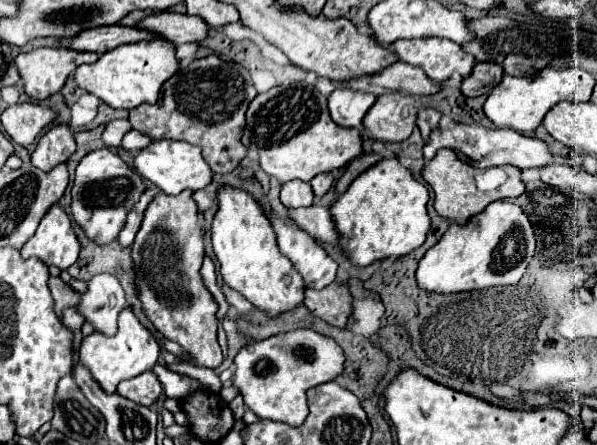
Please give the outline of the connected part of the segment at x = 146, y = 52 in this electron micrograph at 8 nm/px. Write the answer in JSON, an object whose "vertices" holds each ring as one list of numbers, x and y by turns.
{"vertices":[[138,41,106,51,92,65,80,65,74,71,74,81,78,87,96,95,110,107,134,109,140,103,156,103,162,83,170,79,176,71,178,59,174,55,174,45,170,41]]}

